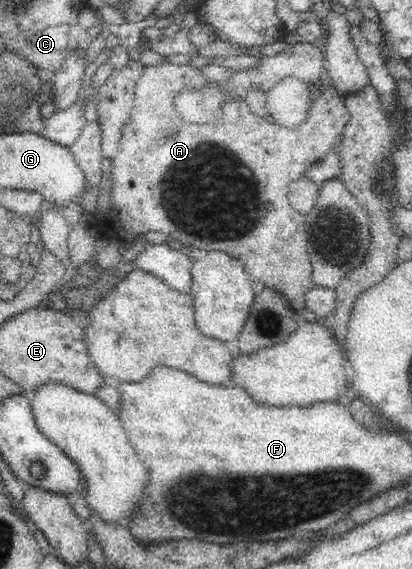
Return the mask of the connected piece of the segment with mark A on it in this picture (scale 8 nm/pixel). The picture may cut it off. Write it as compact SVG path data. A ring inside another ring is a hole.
M162 63L144 70L135 87L134 107L121 131L118 153L110 160L113 206L107 216L98 219L95 229L105 234L120 229L132 233L160 231L169 241L186 241L184 245L192 249L226 252L242 261L258 287L267 287L279 293L287 307L301 320L298 313L307 306L305 295L313 286L313 267L307 252L305 217L290 205L287 193L289 185L302 177L314 162L336 149L345 123L349 120L342 94L327 83L325 94L315 96L311 116L298 128L284 128L254 115L246 100L242 101L239 97L224 103L224 107L218 111L218 119L222 119L218 125L178 125L180 119L173 108L173 97L184 89L200 89L209 83L200 69L192 69L189 65ZM246 169L250 169L254 175L250 191Z

